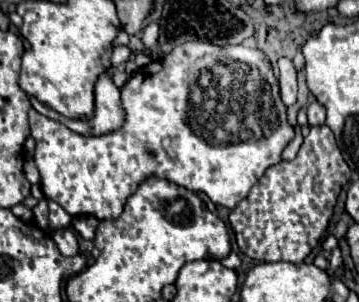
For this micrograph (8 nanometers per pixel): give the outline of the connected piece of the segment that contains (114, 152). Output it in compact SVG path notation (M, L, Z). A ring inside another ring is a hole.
M200 42L180 44L180 48L174 48L162 60L138 68L120 90L120 102L126 112L124 124L102 136L82 136L34 108L28 112L30 132L36 140L34 164L40 172L40 188L48 200L58 202L70 216L114 220L124 210L128 196L132 196L138 184L148 176L172 180L194 194L202 192L214 204L232 210L248 196L266 168L282 160L282 150L294 138L270 60L258 48L240 44L224 48Z

